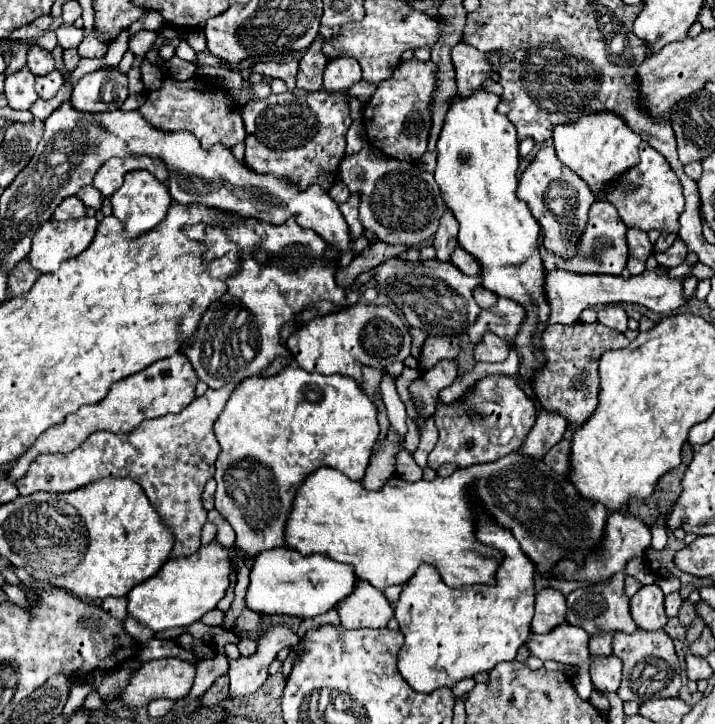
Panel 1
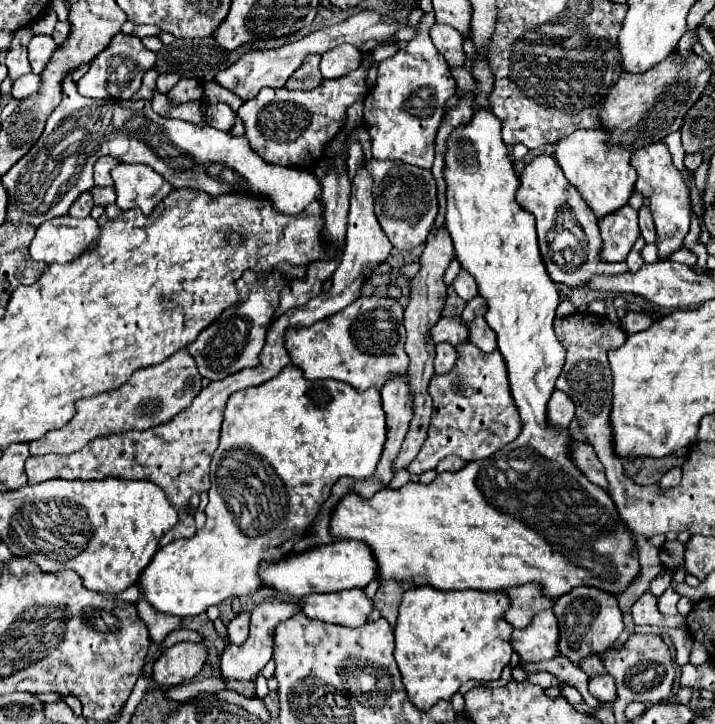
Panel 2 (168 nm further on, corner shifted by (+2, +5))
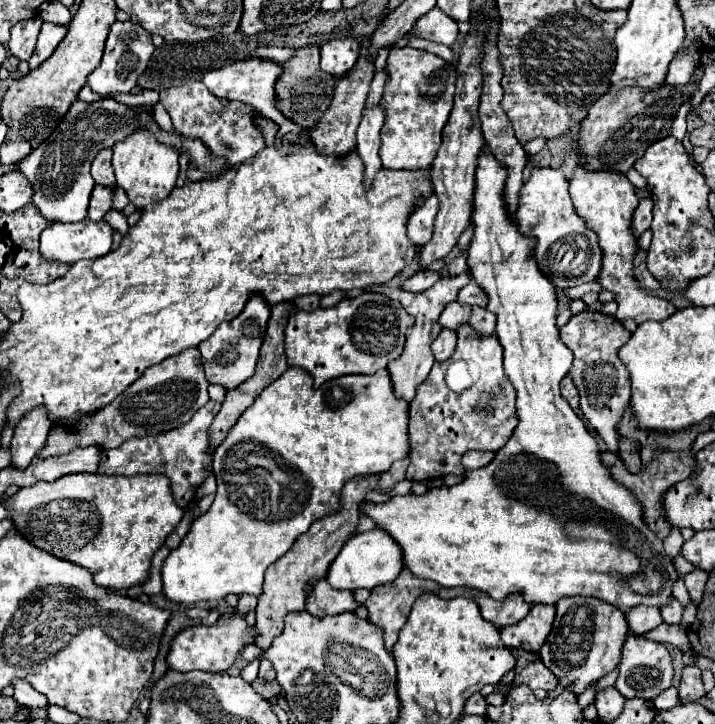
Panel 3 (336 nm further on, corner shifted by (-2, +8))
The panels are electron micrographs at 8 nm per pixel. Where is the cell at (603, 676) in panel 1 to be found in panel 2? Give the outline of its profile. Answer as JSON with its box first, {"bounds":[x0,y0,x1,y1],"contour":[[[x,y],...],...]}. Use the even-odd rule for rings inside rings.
{"bounds":[588,675,616,701],"contour":[[[596,675],[588,681],[590,695],[598,701],[616,701],[616,683],[612,675]]]}

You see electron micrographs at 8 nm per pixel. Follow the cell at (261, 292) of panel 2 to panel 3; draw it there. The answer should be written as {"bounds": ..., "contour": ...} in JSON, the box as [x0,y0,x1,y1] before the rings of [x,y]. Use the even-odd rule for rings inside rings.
{"bounds":[198,296,270,390],"contour":[[[252,296],[240,316],[236,316],[232,322],[222,322],[214,330],[214,334],[198,346],[204,360],[206,380],[210,384],[220,384],[226,390],[234,390],[254,374],[268,318],[270,318],[270,308],[266,300],[262,296]]]}

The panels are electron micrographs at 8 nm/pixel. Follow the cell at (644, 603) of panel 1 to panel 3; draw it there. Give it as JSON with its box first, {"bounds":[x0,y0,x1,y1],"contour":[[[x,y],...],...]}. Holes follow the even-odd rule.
{"bounds":[626,606,662,636],"contour":[[[636,606],[626,612],[626,620],[628,620],[630,632],[636,636],[644,636],[646,632],[650,632],[662,624],[660,610],[654,606]]]}

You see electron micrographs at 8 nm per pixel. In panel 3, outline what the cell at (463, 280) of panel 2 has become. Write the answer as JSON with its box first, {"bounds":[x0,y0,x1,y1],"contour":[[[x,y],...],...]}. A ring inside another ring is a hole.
{"bounds":[448,252,468,276],"contour":[[[462,252],[448,260],[448,274],[450,274],[450,276],[456,276],[456,274],[464,272],[466,268],[468,268],[468,264],[466,264],[466,256],[464,256]]]}

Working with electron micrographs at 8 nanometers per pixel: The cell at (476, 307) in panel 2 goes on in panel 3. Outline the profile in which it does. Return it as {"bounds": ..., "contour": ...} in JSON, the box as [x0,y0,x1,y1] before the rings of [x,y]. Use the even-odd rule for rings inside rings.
{"bounds":[458,280,488,308],"contour":[[[472,280],[468,286],[464,286],[464,288],[458,292],[458,302],[460,302],[460,304],[468,304],[468,306],[486,308],[488,296],[486,296],[486,292]]]}

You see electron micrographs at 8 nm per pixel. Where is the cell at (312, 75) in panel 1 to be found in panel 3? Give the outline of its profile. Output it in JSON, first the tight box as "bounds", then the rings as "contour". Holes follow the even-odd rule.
{"bounds":[276,46,336,130],"contour":[[[318,46],[298,48],[294,52],[294,56],[282,64],[282,68],[284,68],[284,72],[282,72],[282,76],[278,76],[278,84],[276,84],[278,110],[288,120],[292,120],[294,124],[298,124],[298,126],[302,126],[306,130],[316,128],[316,124],[320,122],[322,114],[330,106],[330,100],[332,100],[332,94],[334,94],[334,86],[336,86],[336,78],[320,70]]]}

